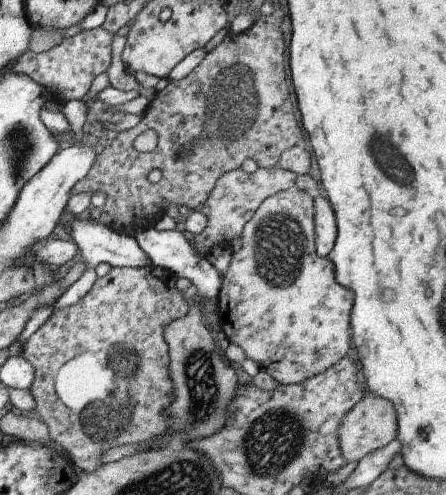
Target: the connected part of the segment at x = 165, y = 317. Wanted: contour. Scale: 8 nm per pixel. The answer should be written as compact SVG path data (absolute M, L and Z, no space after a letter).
M147 266L139 268L131 267L111 267L109 271L101 277L96 277L90 289L75 303L62 309L55 309L49 318L31 333L29 338L21 346L23 358L34 368L34 379L28 388L34 400L34 410L40 414L41 420L48 428L48 436L53 443L59 444L68 454L68 458L74 466L79 468L81 473L92 473L101 465L101 454L109 450L110 446L123 446L123 444L133 444L146 442L159 436L168 425L168 418L163 413L166 404L172 399L172 384L168 377L168 348L164 341L162 332L164 328L174 320L184 317L190 312L182 303L182 293L175 287L176 276L161 267Z

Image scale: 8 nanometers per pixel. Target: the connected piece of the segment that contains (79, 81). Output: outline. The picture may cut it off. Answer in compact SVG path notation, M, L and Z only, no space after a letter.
M101 27L79 31L74 36L65 37L55 48L41 54L31 51L21 53L11 63L11 70L16 73L29 75L32 81L41 85L45 90L46 98L61 103L68 100L80 100L89 90L93 78L101 72L106 72L110 65L110 44L114 34Z

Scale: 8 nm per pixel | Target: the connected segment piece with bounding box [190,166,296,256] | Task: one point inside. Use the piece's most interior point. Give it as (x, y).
(234, 196)

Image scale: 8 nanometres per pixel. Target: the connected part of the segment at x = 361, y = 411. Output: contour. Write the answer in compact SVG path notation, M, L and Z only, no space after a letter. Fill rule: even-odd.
M365 396L356 402L338 422L338 449L346 464L355 464L366 454L384 447L396 438L396 416L389 401Z

